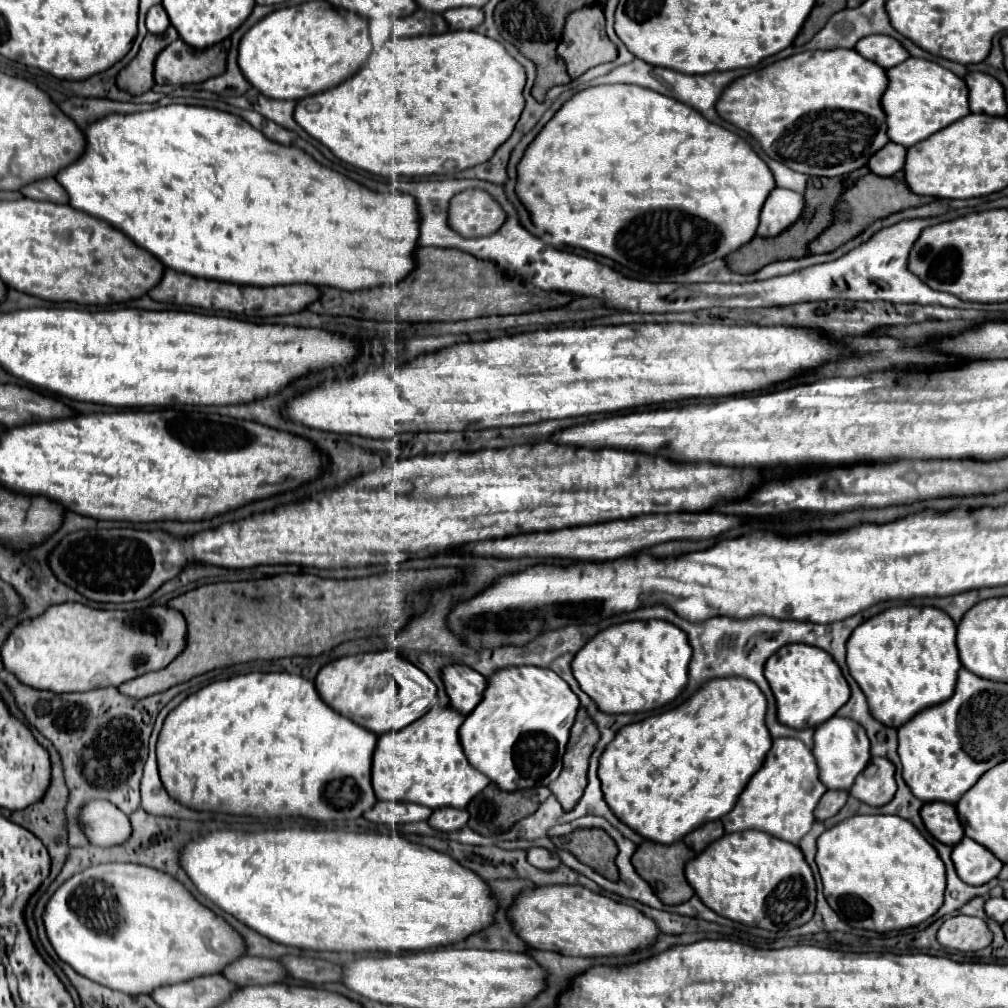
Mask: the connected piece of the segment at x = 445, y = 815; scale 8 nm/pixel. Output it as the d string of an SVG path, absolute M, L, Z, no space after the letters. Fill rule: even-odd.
M438 808L428 818L428 824L440 832L454 832L466 826L468 812L460 808Z

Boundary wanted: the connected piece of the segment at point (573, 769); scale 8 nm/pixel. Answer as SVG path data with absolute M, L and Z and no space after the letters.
M580 708L576 722L570 730L568 750L564 754L564 768L560 776L548 786L566 812L570 812L576 806L576 802L580 800L586 788L588 758L598 740L600 740L600 732L596 724L590 720L586 710Z

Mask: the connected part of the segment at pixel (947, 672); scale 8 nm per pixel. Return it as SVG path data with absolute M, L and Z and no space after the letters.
M932 606L888 608L854 630L848 640L846 664L866 694L874 718L898 728L920 710L954 694L956 674L962 668L956 650L956 624L946 612Z

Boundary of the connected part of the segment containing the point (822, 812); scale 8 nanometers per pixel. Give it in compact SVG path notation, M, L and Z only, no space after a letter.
M828 790L828 792L820 798L820 802L818 802L816 810L814 810L816 820L826 820L826 818L838 814L838 810L846 804L846 798L848 798L848 792Z

